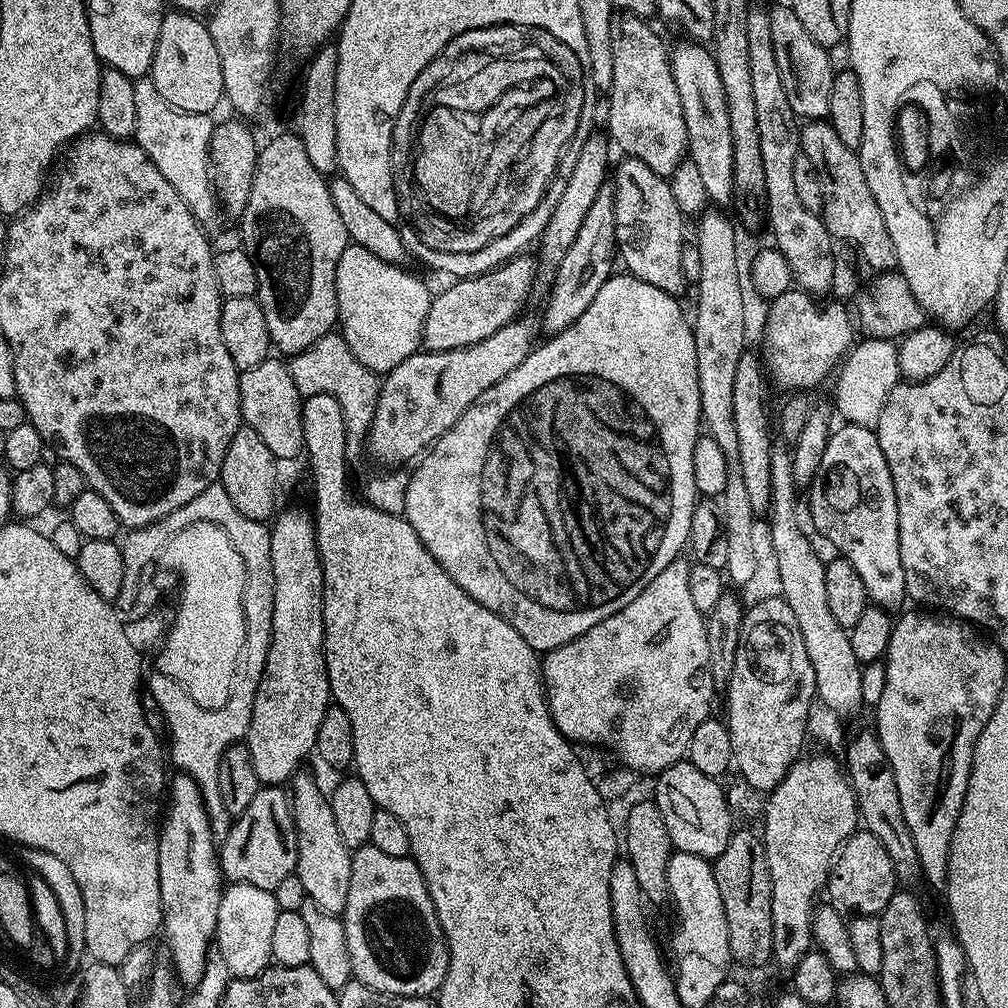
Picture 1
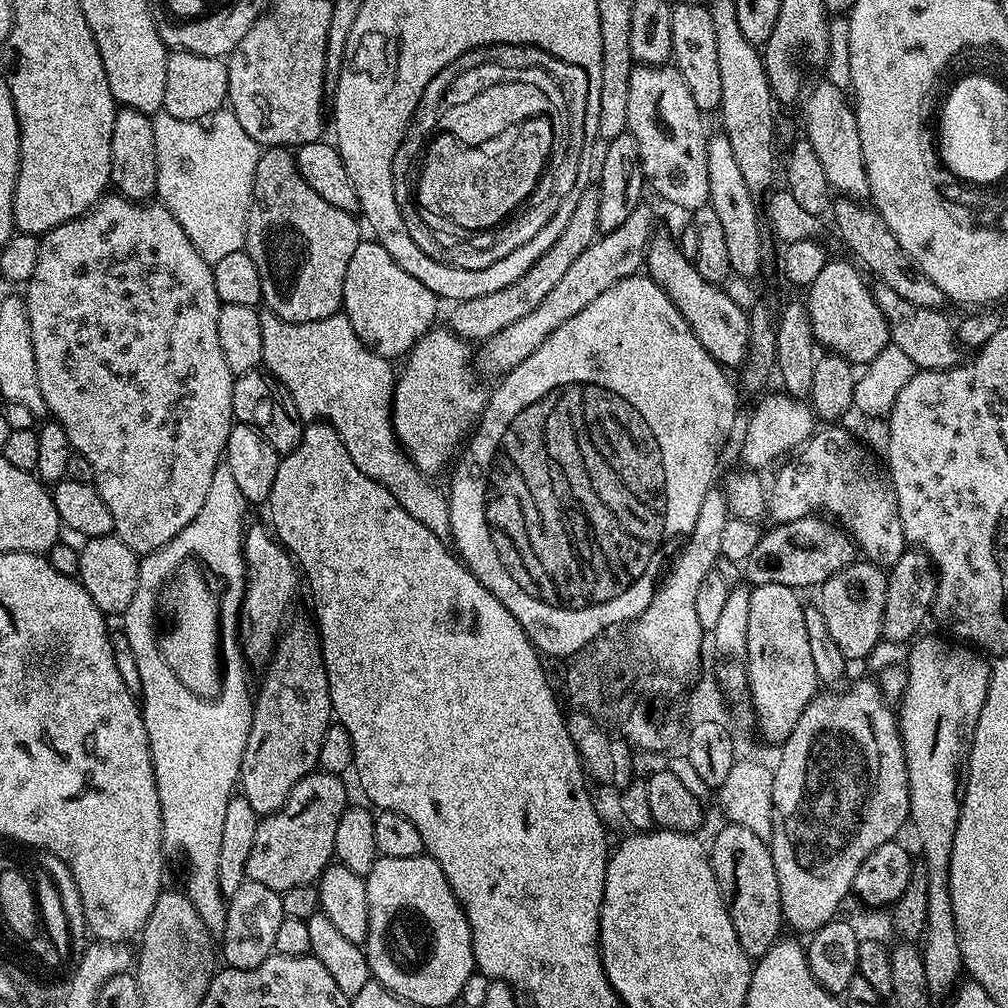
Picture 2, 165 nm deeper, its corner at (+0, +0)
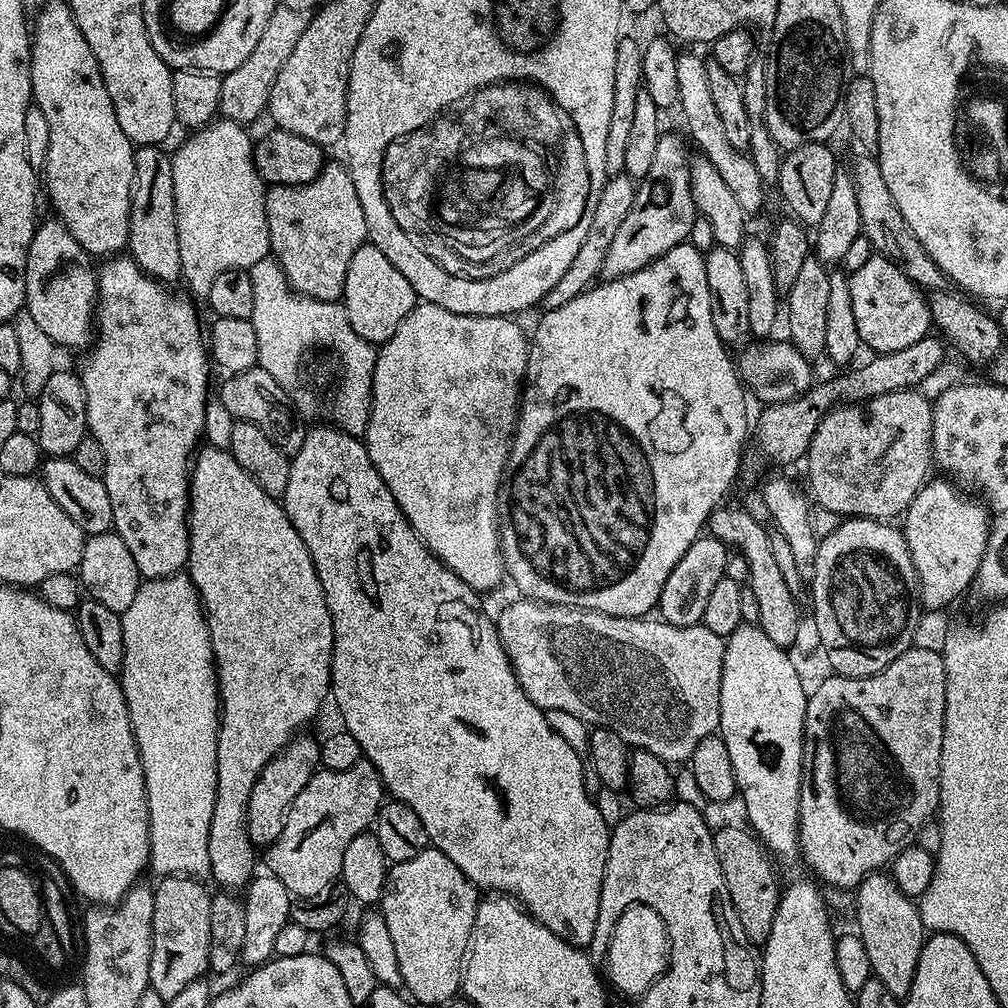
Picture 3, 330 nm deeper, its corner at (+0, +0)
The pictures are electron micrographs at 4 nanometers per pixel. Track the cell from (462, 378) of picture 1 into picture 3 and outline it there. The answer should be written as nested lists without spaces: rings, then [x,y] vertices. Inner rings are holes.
[[[661,135],[654,153],[654,166],[650,166],[650,174],[639,181],[634,206],[630,206],[630,214],[626,214],[622,226],[618,226],[614,242],[610,242],[610,250],[606,250],[602,272],[608,280],[634,274],[634,270],[642,270],[666,254],[666,250],[687,241],[698,213],[690,182],[690,148],[685,137],[681,136]]]

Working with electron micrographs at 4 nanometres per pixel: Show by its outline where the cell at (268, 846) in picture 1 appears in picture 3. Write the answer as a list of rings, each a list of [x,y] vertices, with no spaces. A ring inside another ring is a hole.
[[[361,758],[354,766],[350,766],[350,770],[337,772],[317,770],[310,778],[310,782],[306,782],[302,794],[294,798],[286,818],[286,826],[282,826],[282,834],[278,834],[273,844],[267,845],[267,871],[274,878],[278,878],[278,882],[282,882],[282,886],[286,886],[286,890],[293,897],[309,896],[318,894],[318,890],[326,890],[339,881],[346,846],[350,846],[350,841],[358,838],[358,834],[369,831],[375,825],[376,816],[385,800],[386,793],[382,778],[368,760]]]

